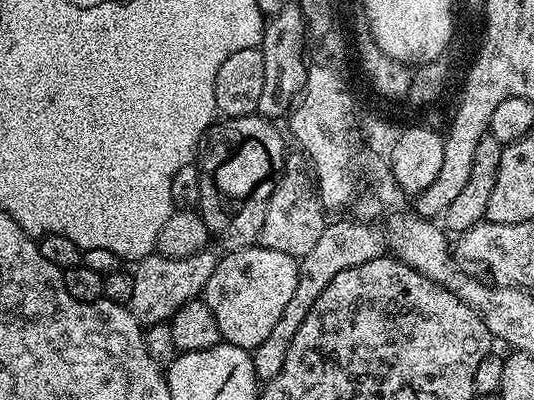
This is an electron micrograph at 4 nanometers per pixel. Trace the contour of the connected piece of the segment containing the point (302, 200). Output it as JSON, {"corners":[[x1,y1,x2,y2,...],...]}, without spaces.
{"corners":[[291,156,288,164,278,179,278,185,268,199,268,211,264,211,264,227,260,231,258,241,266,249,284,251,284,255,292,255,301,259,316,247,320,235,324,235,328,224,327,210,322,207,318,197,318,186,312,166,305,156]]}

